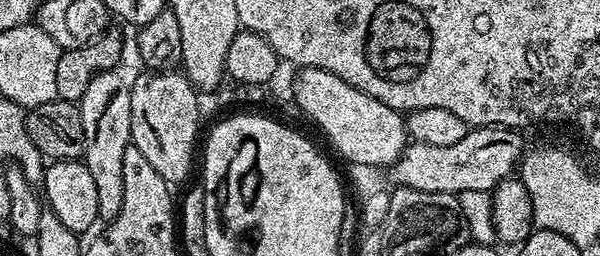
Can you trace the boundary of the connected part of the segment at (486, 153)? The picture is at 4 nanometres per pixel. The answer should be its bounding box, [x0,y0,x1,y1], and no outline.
[388,126,524,194]

